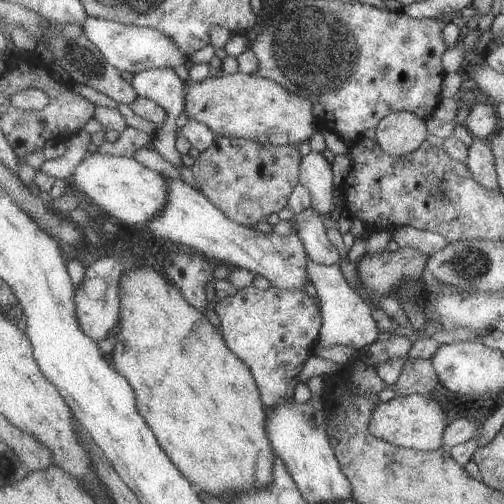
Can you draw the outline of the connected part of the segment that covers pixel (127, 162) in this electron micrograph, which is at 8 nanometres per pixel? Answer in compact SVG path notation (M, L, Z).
M101 152L89 154L81 161L73 176L76 188L97 204L104 212L117 218L122 224L146 224L165 210L169 204L169 184L159 174L133 157L107 155Z

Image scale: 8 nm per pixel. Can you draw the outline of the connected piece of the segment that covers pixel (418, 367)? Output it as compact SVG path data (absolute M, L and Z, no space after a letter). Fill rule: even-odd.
M410 358L405 370L395 382L395 387L402 396L412 394L431 395L435 386L441 383L432 359Z

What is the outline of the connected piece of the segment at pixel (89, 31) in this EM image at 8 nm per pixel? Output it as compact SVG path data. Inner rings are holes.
M89 15L81 30L99 48L103 56L121 72L127 71L136 75L153 68L173 67L175 69L179 66L189 65L189 57L181 52L181 48L163 32L151 27L125 25Z

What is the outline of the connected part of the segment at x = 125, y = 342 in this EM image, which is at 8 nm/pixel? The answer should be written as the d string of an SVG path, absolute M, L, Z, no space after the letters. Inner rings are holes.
M137 262L135 268L127 270L121 276L121 320L119 320L119 332L116 334L115 346L110 357L113 361L113 366L117 368L117 372L121 372L131 386L135 389L139 412L145 418L147 424L155 431L158 436L159 444L165 449L165 452L174 460L174 463L179 467L179 470L200 490L211 493L218 498L222 498L227 492L251 492L257 488L267 488L269 484L273 484L274 464L277 459L275 449L271 446L269 434L267 434L267 406L264 404L259 385L255 382L255 376L251 372L251 368L247 363L235 354L229 348L222 330L219 327L213 326L206 318L205 314L198 308L195 308L186 299L184 294L181 294L181 289L174 283L170 282L169 278L163 272L159 272L158 268L153 268L151 265Z

